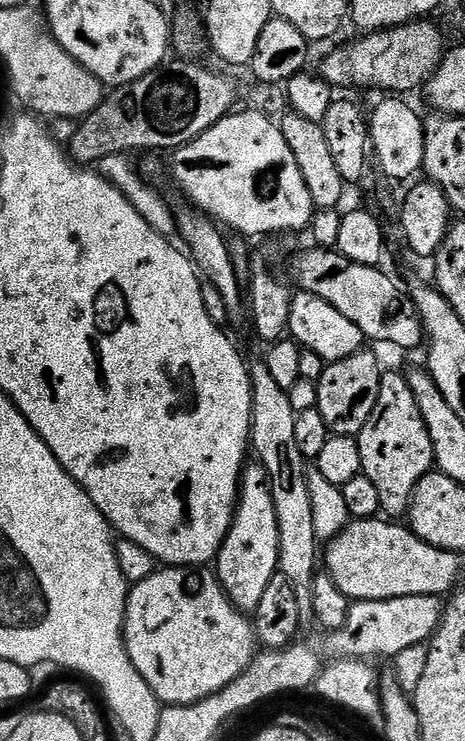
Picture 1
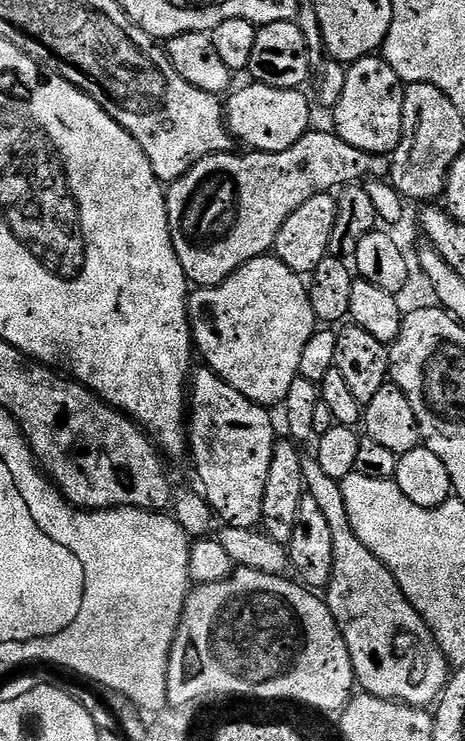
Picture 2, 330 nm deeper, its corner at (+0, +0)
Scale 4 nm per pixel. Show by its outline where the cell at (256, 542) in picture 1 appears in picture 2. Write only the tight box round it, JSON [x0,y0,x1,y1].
[186,366,278,530]

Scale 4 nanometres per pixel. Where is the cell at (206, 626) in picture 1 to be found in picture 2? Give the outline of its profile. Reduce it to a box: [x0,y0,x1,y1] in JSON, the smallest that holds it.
[166,568,357,714]

